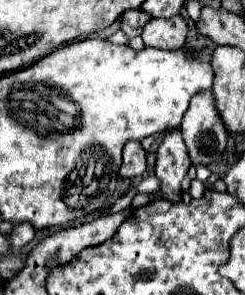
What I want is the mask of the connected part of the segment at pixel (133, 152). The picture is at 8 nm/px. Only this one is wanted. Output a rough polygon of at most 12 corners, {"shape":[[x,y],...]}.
{"shape":[[129,141],[123,149],[119,177],[133,179],[145,171],[141,143]]}

